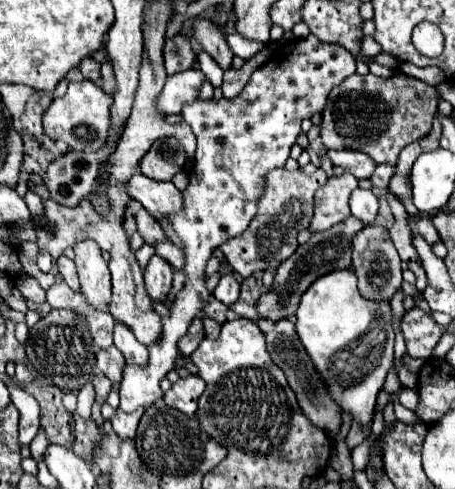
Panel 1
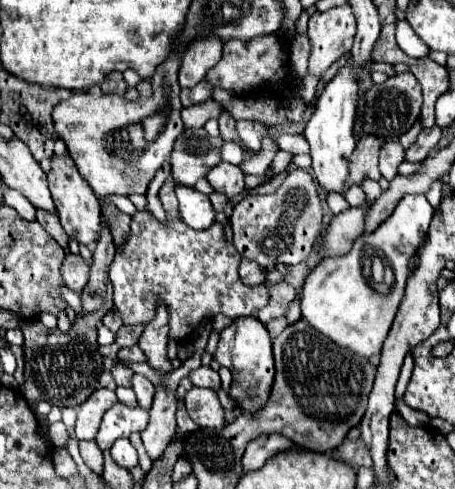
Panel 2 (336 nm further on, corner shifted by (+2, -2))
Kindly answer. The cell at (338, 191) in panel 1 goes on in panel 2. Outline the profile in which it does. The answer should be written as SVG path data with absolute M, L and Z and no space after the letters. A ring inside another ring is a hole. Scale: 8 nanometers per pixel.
M363 135L357 143L357 149L351 155L351 169L349 169L349 177L345 183L345 189L349 189L351 185L359 185L365 177L379 181L381 173L379 173L379 151L383 147L385 139L379 139L375 135Z

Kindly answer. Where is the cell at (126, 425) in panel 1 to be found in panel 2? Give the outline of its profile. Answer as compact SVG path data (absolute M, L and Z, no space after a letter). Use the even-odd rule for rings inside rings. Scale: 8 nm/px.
M117 439L111 447L111 457L119 467L135 467L137 465L137 451L133 449L133 445L129 443L129 439Z

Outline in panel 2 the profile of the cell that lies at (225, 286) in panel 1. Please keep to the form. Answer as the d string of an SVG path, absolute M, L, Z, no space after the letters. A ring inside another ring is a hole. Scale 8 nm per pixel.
M243 259L241 265L239 265L239 275L241 275L241 281L245 285L259 285L259 283L265 283L267 271L263 267L259 267L257 263Z

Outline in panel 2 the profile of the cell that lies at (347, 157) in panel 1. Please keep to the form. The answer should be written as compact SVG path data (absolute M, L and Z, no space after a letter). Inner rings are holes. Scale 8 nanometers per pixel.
M399 141L385 143L385 147L381 149L381 157L379 157L381 175L387 181L391 181L397 175L397 167L403 163L403 159L405 159L405 149L401 147Z

